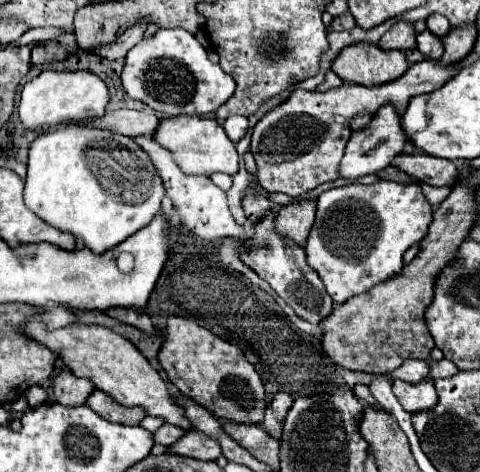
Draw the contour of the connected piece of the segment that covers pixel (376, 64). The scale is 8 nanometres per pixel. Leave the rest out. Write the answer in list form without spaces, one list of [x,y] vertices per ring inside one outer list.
[[[353,44],[341,50],[331,70],[349,84],[381,86],[401,78],[409,70],[409,62],[401,50],[381,52],[373,44]]]

